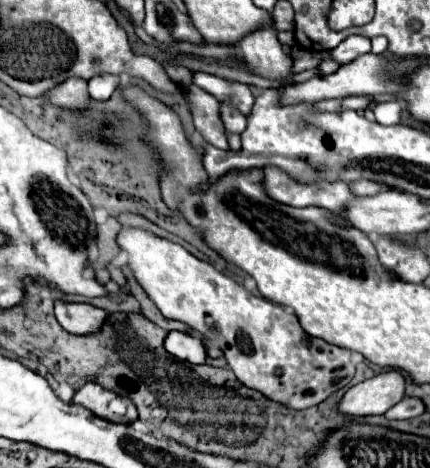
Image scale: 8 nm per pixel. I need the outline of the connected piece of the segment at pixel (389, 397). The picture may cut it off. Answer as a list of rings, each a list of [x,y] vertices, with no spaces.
[[[384,372],[352,386],[340,400],[340,412],[348,416],[376,416],[404,398],[404,378],[400,372]]]

